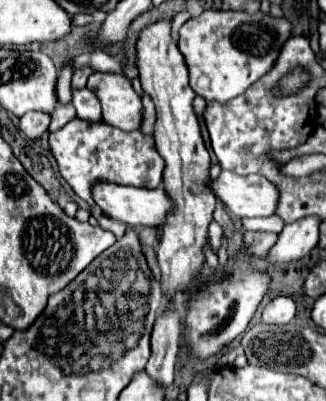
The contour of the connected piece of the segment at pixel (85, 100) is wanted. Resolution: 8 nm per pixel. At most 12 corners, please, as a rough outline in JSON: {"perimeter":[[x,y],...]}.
{"perimeter":[[89,87],[73,89],[77,117],[101,119],[101,103]]}

